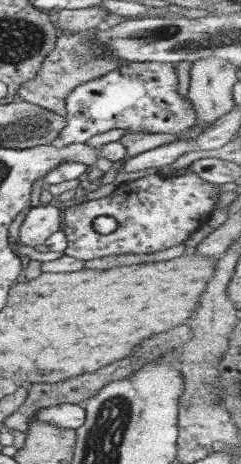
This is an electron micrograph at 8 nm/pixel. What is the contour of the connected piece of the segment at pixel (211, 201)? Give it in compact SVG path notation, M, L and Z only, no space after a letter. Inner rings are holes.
M193 172L178 177L155 173L120 184L106 198L80 200L77 206L63 212L62 232L68 240L64 254L85 262L113 254L148 254L182 247L214 212L222 194L216 191L219 185L206 182ZM100 216L115 218L118 228L111 234L99 234L92 223Z

